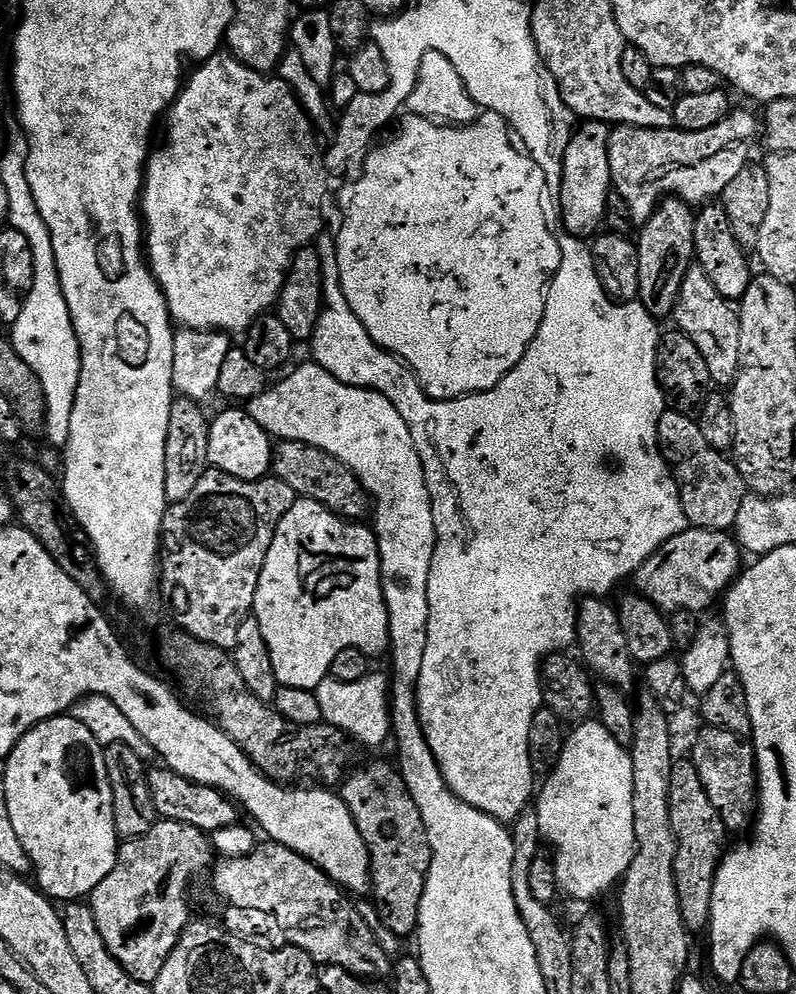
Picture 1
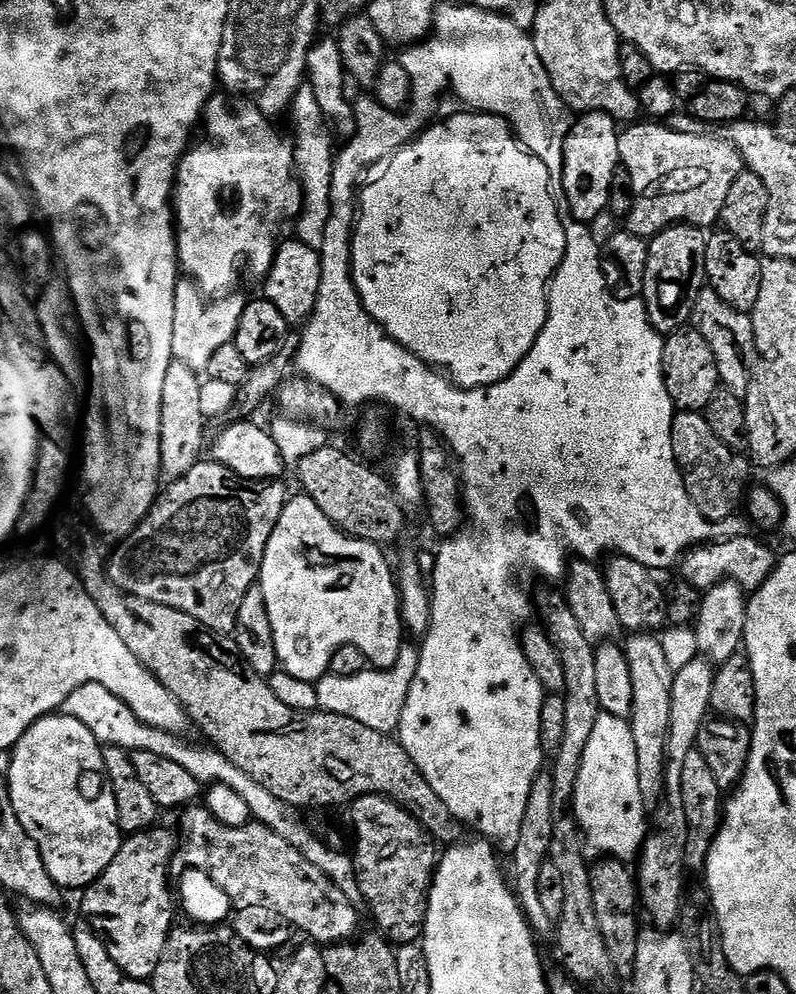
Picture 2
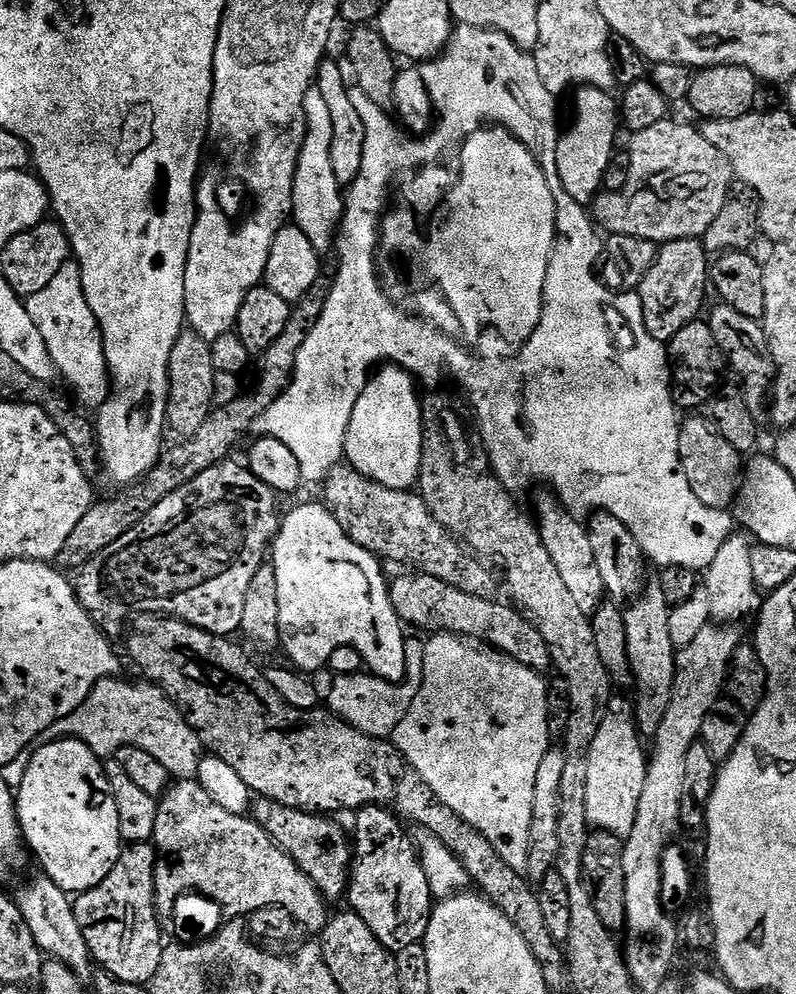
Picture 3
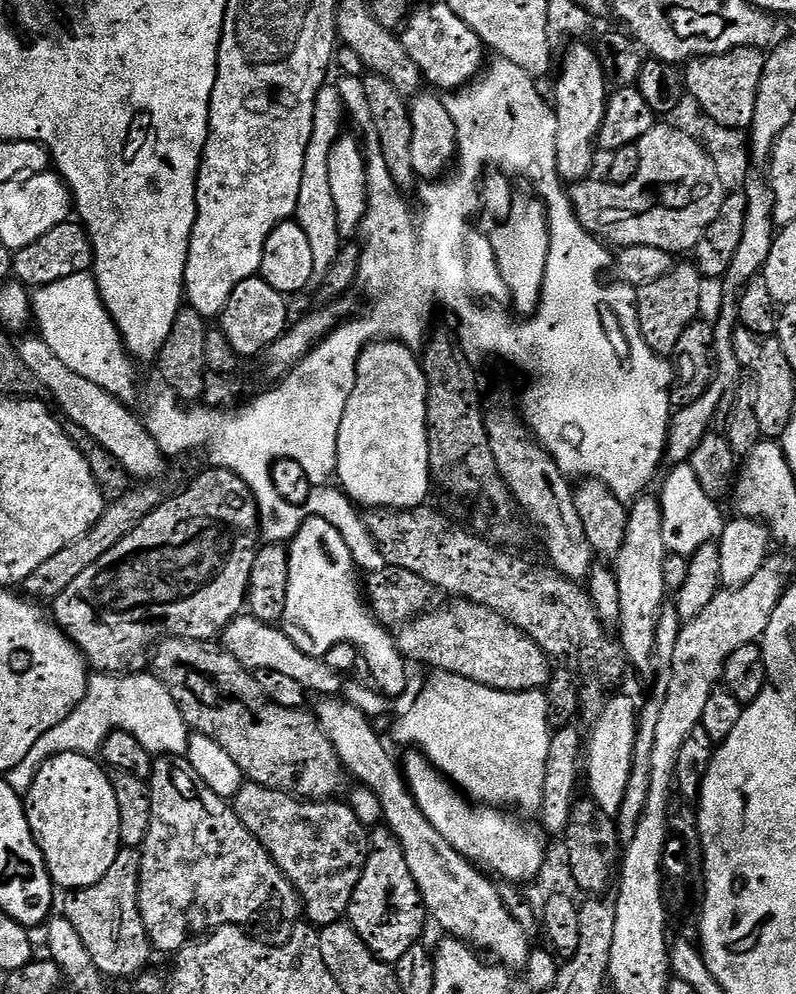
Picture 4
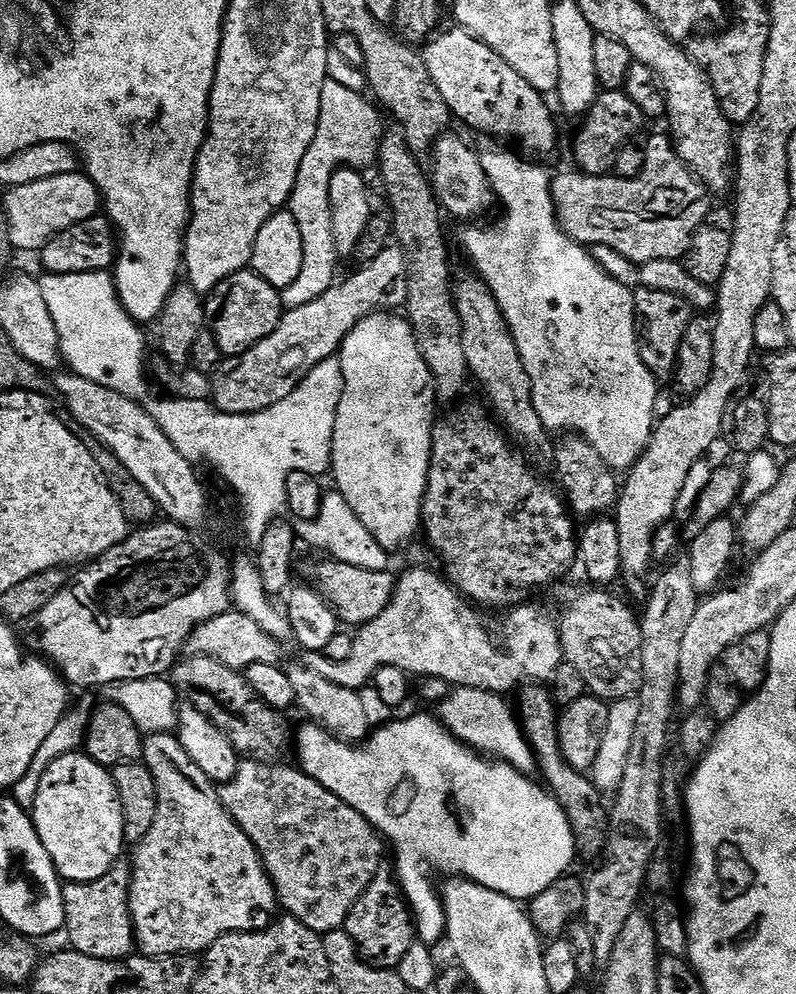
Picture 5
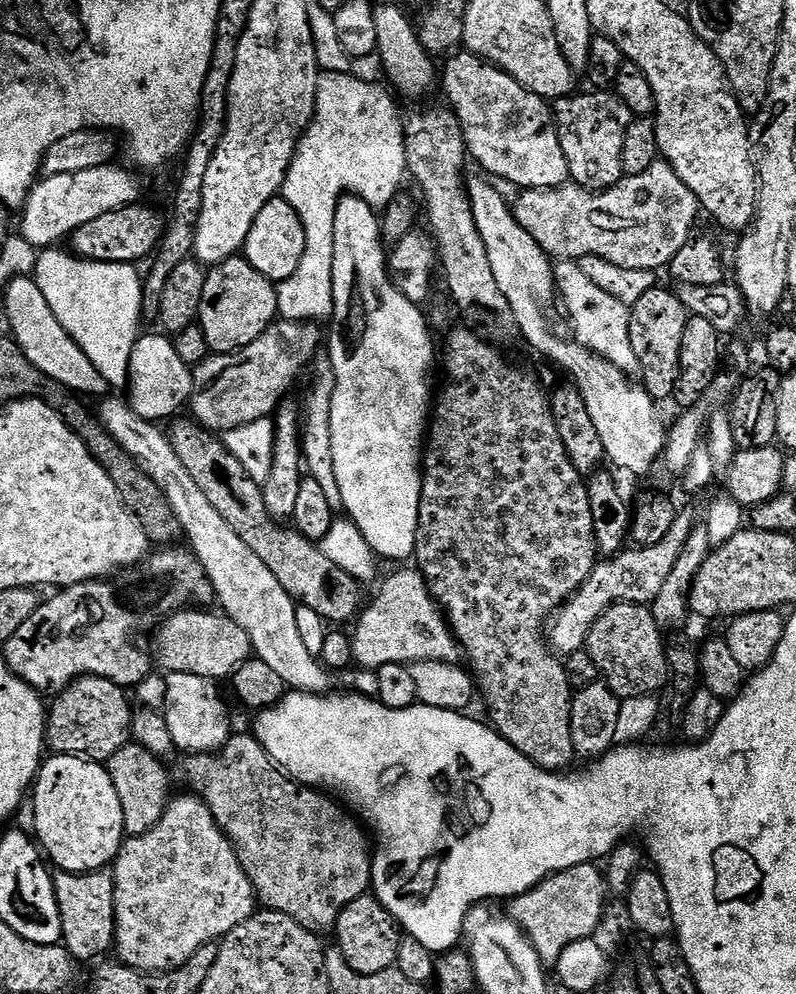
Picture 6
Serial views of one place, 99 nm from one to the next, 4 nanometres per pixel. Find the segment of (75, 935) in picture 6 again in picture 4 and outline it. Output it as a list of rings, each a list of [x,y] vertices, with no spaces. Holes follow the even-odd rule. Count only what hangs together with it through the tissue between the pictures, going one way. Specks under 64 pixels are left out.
[[[121,847],[114,866],[94,886],[77,888],[68,900],[66,917],[78,930],[78,938],[86,942],[86,950],[94,958],[94,966],[106,978],[129,976],[135,978],[149,967],[148,959],[154,956],[152,940],[140,913],[140,848]]]

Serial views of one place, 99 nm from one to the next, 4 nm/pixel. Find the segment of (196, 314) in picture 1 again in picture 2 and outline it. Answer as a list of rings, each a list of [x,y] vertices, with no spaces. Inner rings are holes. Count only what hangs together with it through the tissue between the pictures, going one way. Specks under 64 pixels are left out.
[[[213,95],[205,108],[202,117],[202,129],[204,128],[204,137],[197,139],[184,153],[183,160],[176,172],[176,191],[174,193],[174,222],[178,227],[178,251],[180,254],[180,267],[195,283],[200,285],[201,291],[209,298],[219,298],[237,291],[240,284],[240,275],[248,271],[252,276],[267,277],[272,269],[272,263],[276,258],[278,245],[281,243],[282,235],[280,231],[284,228],[284,223],[295,221],[304,208],[304,185],[298,175],[296,167],[296,149],[293,141],[288,140],[275,128],[273,121],[265,115],[260,107],[255,103],[244,102],[248,104],[235,104],[227,95]]]

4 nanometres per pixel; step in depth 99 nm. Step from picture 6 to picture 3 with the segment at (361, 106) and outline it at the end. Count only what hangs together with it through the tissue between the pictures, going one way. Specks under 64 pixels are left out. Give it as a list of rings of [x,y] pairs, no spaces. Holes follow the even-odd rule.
[[[313,91],[308,97],[304,106],[304,126],[304,141],[294,174],[291,219],[295,227],[310,238],[316,252],[327,254],[333,251],[340,220],[344,217],[344,192],[338,178],[334,178],[334,166],[330,166],[330,138],[334,138],[334,126],[330,123],[330,110],[320,92]]]

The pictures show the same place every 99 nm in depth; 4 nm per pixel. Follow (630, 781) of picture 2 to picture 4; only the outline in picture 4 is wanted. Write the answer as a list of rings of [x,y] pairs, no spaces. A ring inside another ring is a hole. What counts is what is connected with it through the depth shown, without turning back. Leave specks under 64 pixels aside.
[[[616,696],[607,701],[602,710],[602,714],[591,725],[591,736],[586,742],[586,788],[590,791],[591,799],[596,804],[606,810],[614,818],[619,817],[622,798],[626,798],[626,782],[630,782],[630,770],[632,769],[632,759],[634,758],[634,742],[636,741],[636,725],[638,723],[638,700],[632,696]]]

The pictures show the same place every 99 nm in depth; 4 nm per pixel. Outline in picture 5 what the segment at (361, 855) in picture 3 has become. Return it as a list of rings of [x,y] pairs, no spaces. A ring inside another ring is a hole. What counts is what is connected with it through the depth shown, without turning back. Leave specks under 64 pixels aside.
[[[391,871],[377,872],[370,886],[366,886],[362,898],[354,902],[348,921],[344,923],[343,931],[350,934],[354,946],[360,951],[361,958],[372,967],[399,969],[406,950],[410,950],[410,946],[417,943],[418,937],[412,909],[404,898],[400,881]]]

